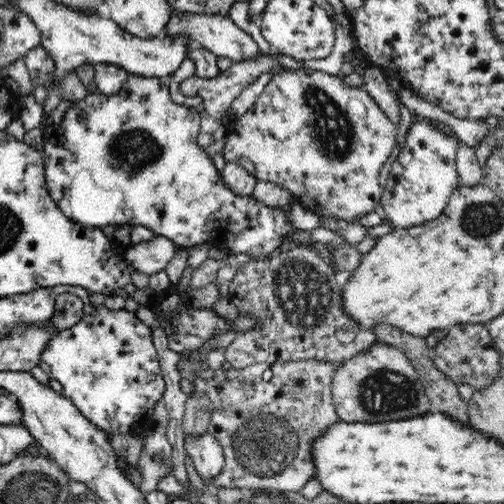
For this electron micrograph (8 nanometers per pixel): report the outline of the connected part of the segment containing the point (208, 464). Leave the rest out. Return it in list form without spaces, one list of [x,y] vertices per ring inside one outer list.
[[[212,434],[185,436],[183,447],[192,460],[199,476],[211,487],[211,480],[224,466],[223,449]]]

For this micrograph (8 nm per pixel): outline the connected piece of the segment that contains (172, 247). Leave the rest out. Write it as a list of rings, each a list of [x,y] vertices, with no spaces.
[[[155,234],[146,242],[125,246],[125,258],[135,271],[156,274],[165,270],[168,262],[176,256],[176,246],[169,238]]]

